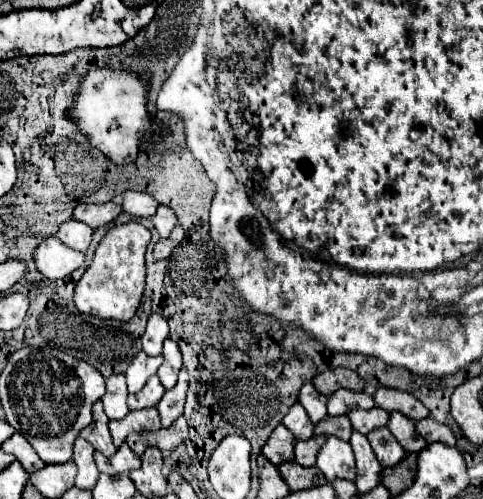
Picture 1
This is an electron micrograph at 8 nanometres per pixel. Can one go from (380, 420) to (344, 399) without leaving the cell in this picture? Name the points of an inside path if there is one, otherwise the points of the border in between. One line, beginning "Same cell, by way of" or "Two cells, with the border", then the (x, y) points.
Two cells, with the border (347, 415), (349, 411), (355, 409), (369, 410), (373, 409), (373, 407), (376, 406)

